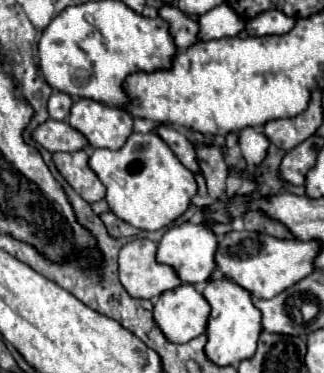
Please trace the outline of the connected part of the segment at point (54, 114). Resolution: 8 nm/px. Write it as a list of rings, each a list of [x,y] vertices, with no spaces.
[[[53,92],[49,102],[47,102],[47,112],[53,120],[65,120],[69,116],[71,110],[71,96],[63,94],[63,92]]]

